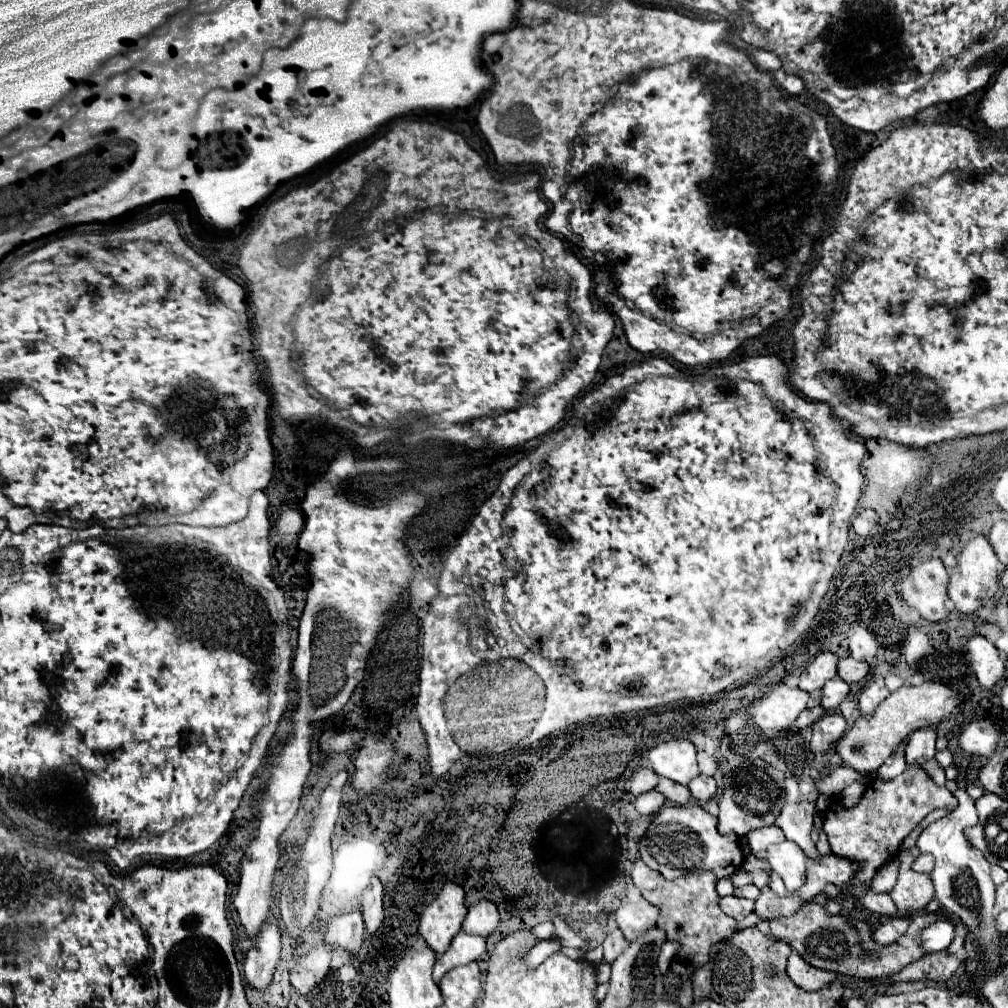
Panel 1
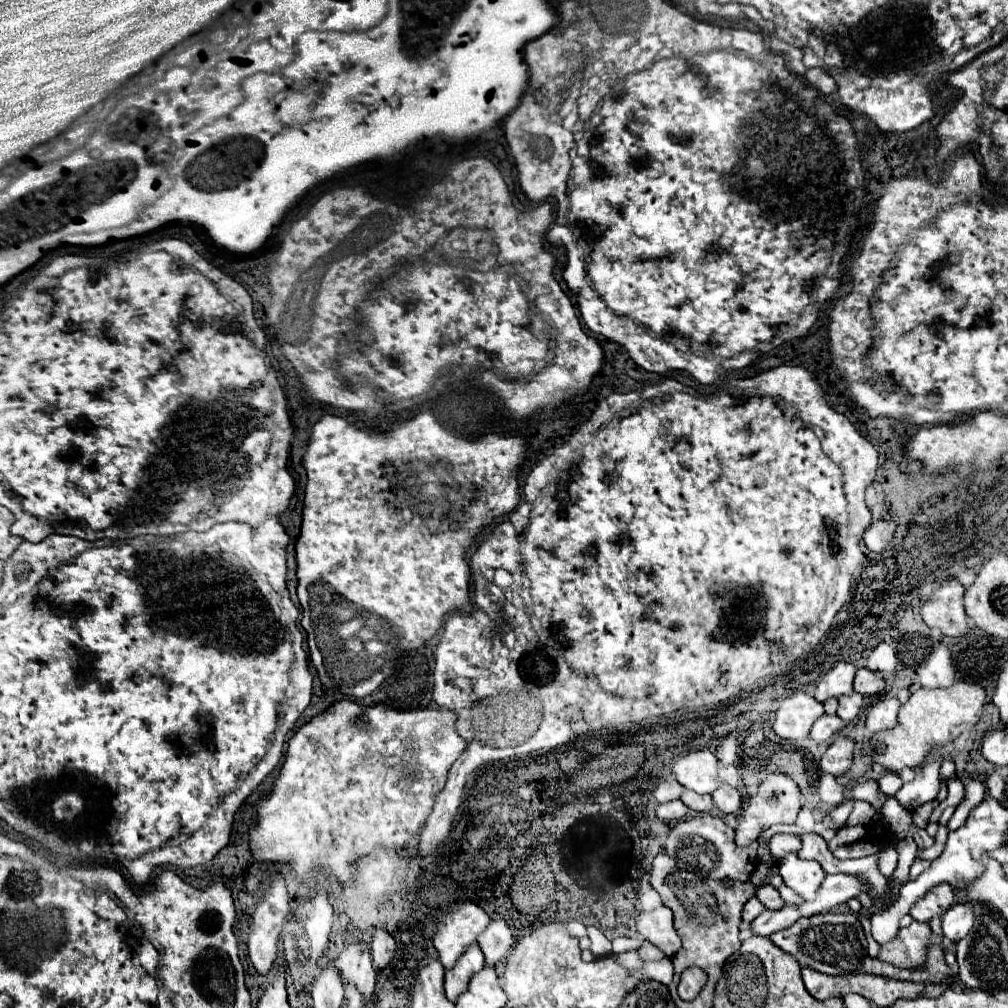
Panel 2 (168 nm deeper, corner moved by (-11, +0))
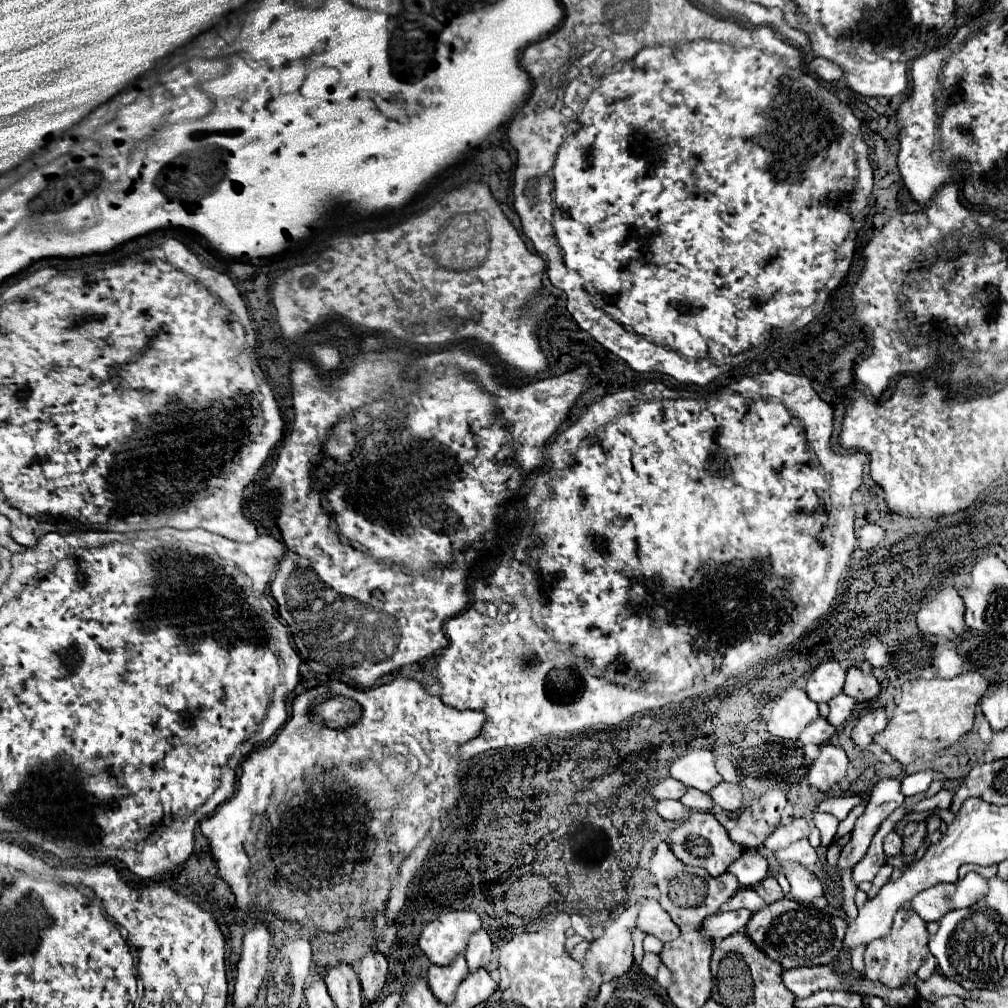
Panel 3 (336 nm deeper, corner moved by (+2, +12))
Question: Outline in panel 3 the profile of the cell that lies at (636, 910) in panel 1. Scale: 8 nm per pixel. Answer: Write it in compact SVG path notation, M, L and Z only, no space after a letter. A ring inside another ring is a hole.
M650 898L640 906L640 914L636 920L636 926L646 932L656 936L662 942L670 942L674 938L678 938L680 930L678 926L672 922L672 918L668 916L668 912L664 912L658 904L658 900Z

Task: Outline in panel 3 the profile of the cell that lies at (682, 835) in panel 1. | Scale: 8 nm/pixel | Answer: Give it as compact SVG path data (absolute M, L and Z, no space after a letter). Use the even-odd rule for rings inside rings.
M690 812L688 818L670 832L670 850L684 864L706 868L710 876L722 876L728 866L740 858L744 846L732 842L724 826L710 812Z

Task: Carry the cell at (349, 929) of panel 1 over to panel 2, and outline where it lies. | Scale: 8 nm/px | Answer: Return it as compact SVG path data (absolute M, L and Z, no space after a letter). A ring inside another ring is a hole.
M359 942L359 944L349 944L345 952L335 960L335 968L339 970L343 982L353 984L365 1002L371 1002L371 996L375 992L375 968L371 962L371 952L369 948Z

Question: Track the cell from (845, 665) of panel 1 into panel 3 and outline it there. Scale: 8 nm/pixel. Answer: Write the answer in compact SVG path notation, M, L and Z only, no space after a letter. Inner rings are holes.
M852 666L846 670L846 682L844 682L844 694L856 698L858 702L870 702L880 692L880 682L874 678L874 674L866 674L860 668Z

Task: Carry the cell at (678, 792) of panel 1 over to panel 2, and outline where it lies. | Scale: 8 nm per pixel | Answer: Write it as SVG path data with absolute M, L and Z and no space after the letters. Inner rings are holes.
M685 790L683 798L681 798L693 812L711 812L715 808L715 802L711 796L699 796L691 790Z

